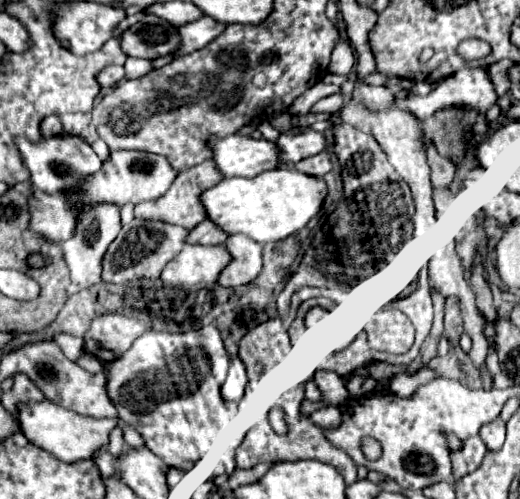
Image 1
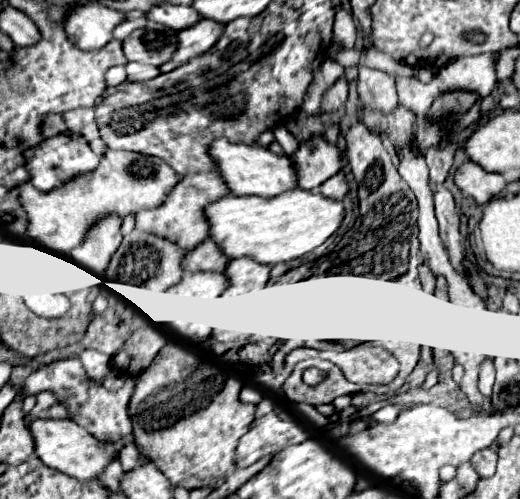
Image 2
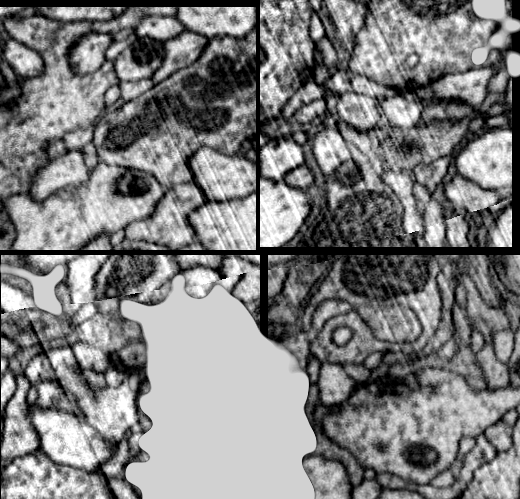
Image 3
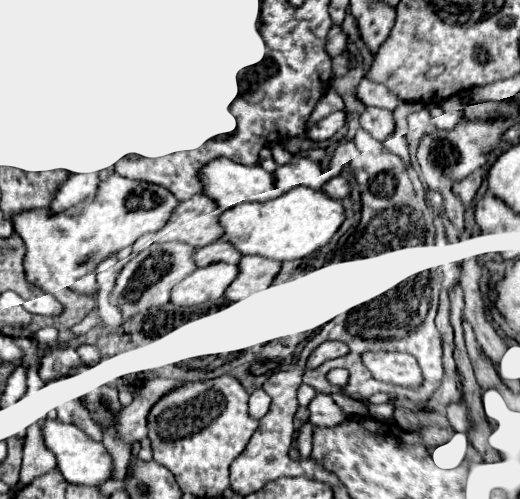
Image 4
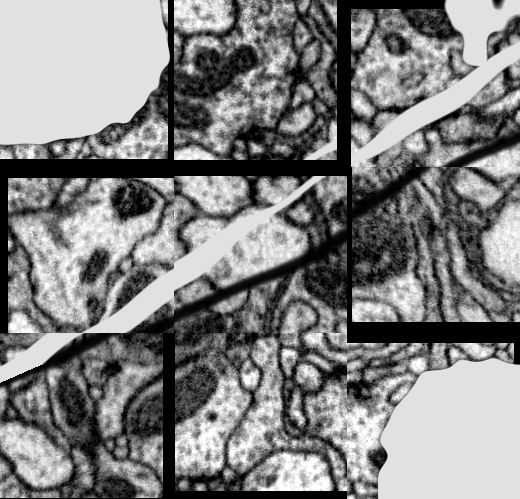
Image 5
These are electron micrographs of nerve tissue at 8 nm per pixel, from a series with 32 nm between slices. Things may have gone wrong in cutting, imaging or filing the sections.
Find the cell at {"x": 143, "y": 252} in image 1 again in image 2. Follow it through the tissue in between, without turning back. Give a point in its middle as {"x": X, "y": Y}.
{"x": 142, "y": 272}

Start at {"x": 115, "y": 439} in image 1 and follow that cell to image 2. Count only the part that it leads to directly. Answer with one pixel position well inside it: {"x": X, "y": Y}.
{"x": 129, "y": 456}

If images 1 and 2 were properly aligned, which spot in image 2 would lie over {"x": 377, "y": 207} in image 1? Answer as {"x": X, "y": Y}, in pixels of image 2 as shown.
{"x": 389, "y": 218}

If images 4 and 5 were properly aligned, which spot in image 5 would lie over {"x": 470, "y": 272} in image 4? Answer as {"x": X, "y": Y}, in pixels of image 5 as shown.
{"x": 453, "y": 226}

